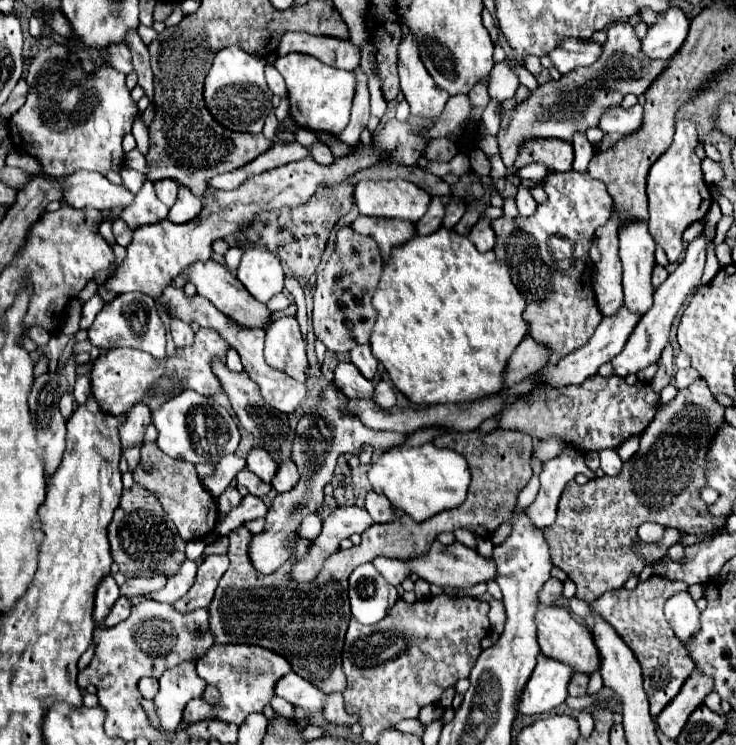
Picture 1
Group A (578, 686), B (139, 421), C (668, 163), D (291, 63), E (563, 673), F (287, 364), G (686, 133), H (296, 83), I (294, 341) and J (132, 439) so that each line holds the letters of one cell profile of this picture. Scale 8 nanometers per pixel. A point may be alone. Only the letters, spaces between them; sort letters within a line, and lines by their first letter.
A
B J
C G
D H
E
F I

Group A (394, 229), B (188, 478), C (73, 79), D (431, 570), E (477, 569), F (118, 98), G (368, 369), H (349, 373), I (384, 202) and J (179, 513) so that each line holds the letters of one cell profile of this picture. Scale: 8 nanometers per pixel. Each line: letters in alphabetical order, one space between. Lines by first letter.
A
B J
C F
D E
G
H
I

